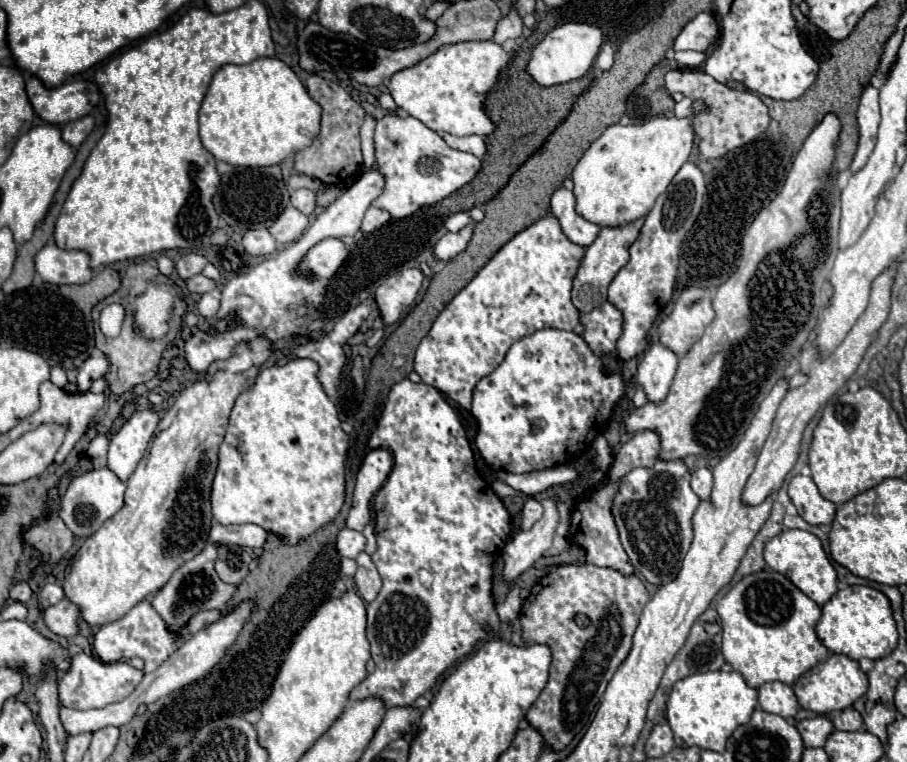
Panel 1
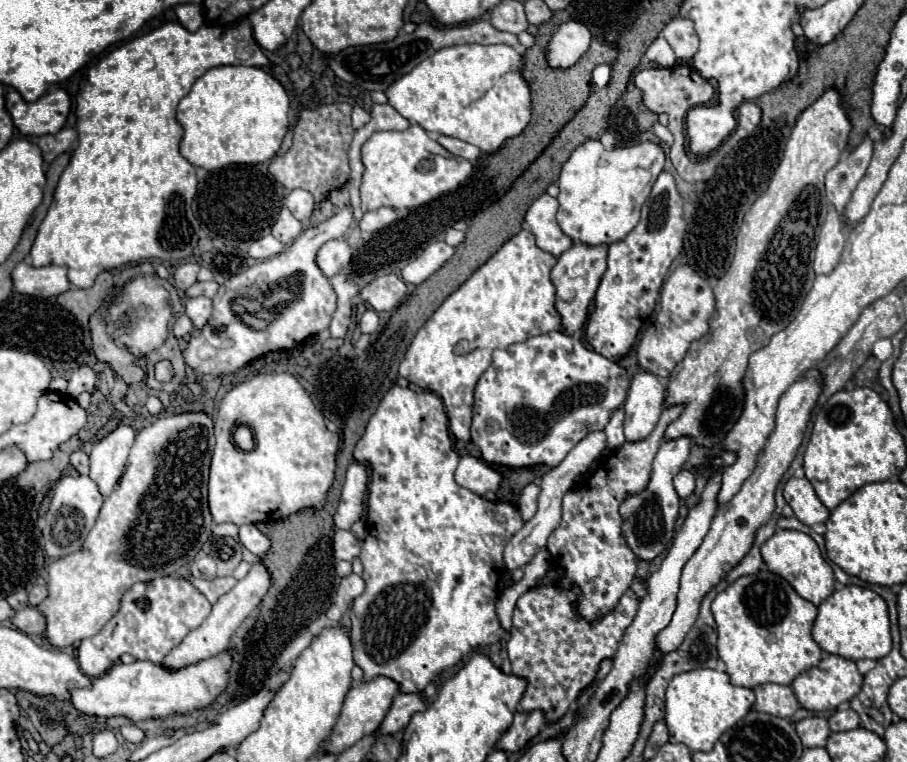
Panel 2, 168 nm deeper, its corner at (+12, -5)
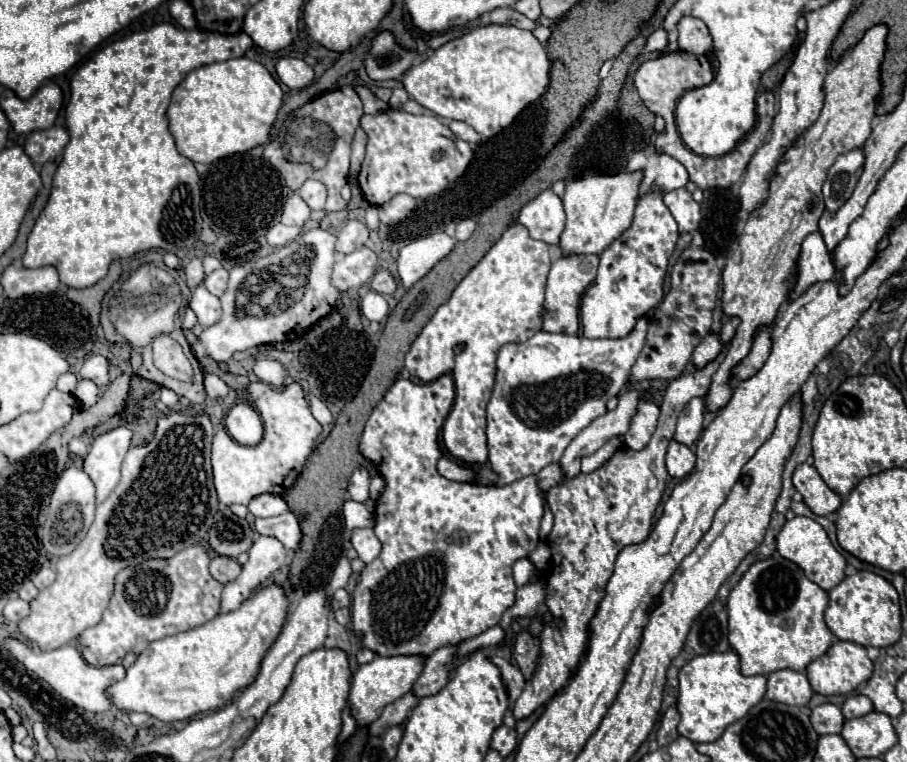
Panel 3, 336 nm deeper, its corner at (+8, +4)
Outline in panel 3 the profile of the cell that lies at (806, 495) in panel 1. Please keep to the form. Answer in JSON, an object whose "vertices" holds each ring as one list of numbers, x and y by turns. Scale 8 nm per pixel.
{"vertices":[[804,462,796,468,794,486,816,516,828,516,830,512,836,512,842,504,842,498,826,486,826,482,818,474,818,470,808,462]]}

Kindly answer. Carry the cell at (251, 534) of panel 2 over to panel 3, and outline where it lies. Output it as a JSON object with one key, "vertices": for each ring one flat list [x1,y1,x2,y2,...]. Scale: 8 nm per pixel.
{"vertices":[[284,512,280,516,270,516,270,518,256,518,254,526,260,534,278,538,286,546,286,550,296,550,300,546,302,530,292,512]]}

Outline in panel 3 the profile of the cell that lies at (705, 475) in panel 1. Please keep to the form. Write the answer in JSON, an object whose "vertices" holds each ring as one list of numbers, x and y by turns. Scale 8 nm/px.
{"vertices":[[672,440,668,444,666,468,668,468,670,476,684,478,684,476,688,476,694,470,694,464,696,464,696,456,694,456,694,452,688,446,684,446,684,444,676,442,676,440]]}

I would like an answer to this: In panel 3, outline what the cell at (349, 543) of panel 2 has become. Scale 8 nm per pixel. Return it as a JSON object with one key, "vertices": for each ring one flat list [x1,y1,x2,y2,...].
{"vertices":[[372,528,354,530,350,542,352,542,354,550,358,552,358,558,364,562,372,562,380,554,380,540,376,538]]}

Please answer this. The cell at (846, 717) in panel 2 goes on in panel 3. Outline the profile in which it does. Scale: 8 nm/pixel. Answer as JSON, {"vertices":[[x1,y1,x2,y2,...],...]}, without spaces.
{"vertices":[[862,694,850,696,850,698,844,702,844,706,842,706,842,714,844,714,846,720,850,720,850,718,860,718,860,716,872,712,872,710,874,710,872,700,870,700,868,696,862,696]]}

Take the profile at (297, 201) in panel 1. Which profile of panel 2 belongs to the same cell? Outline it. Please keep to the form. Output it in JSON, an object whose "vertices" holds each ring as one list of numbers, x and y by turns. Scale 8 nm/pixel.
{"vertices":[[294,189,284,199,284,205,288,207,288,211,292,211,292,215,300,221,310,217,310,213,314,211,314,203,316,203,314,197,304,189]]}

